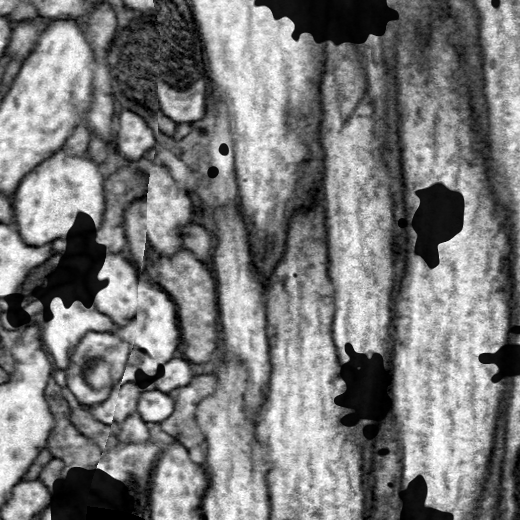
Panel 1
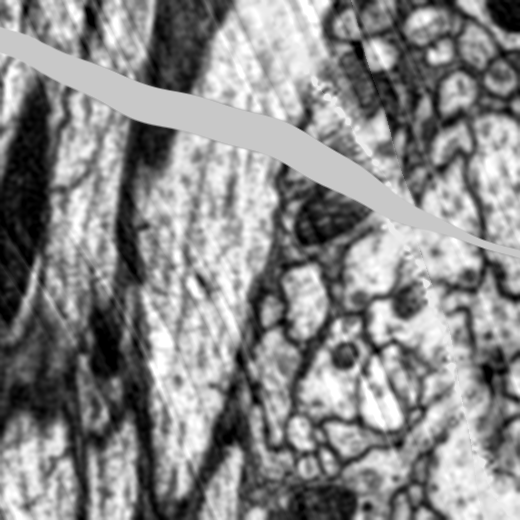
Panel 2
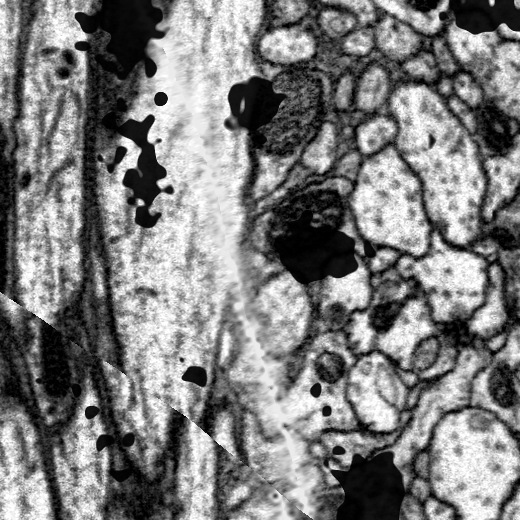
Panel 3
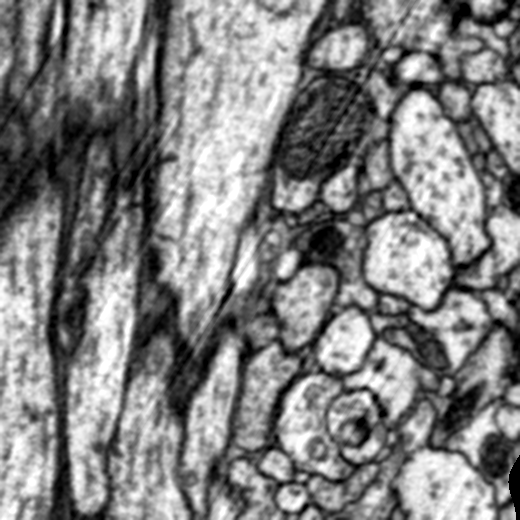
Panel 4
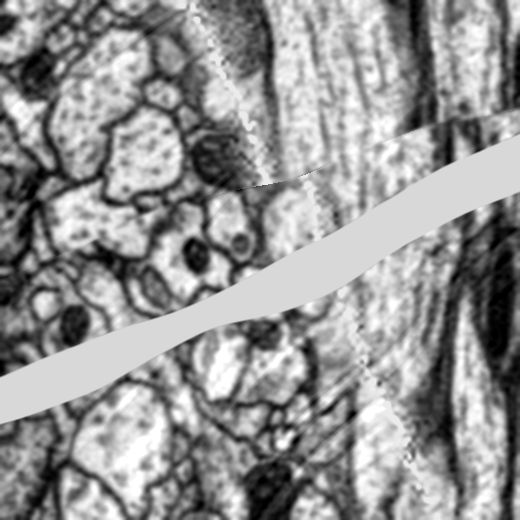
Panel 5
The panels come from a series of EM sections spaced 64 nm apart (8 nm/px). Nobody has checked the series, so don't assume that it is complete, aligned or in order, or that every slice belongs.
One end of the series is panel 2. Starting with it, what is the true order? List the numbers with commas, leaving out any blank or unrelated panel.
2, 3, 5, 4, 1

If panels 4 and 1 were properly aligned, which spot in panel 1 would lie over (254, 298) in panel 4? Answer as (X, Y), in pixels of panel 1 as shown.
(212, 212)

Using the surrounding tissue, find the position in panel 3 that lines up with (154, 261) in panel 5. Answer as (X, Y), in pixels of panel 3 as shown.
(424, 326)

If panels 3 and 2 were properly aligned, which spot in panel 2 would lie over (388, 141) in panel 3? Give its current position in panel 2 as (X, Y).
(460, 163)

